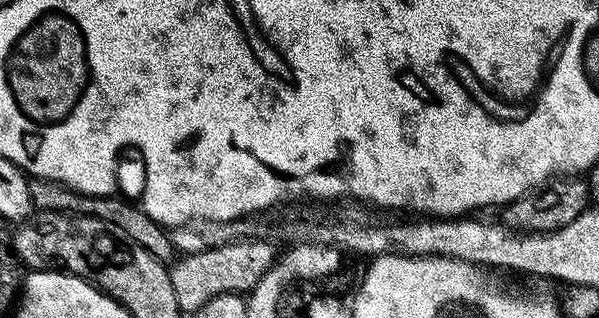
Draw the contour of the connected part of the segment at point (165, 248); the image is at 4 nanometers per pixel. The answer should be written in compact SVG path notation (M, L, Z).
M36 178L29 180L29 197L33 203L33 208L37 212L66 212L68 216L90 216L101 221L102 225L114 224L121 232L126 232L132 243L138 244L141 248L146 248L155 258L169 262L174 259L175 249L173 237L162 225L155 223L147 215L145 209L133 204L129 200L120 200L120 195L112 196L84 196L81 192L76 192L73 188L68 188L65 184L60 184L54 180L39 180Z

